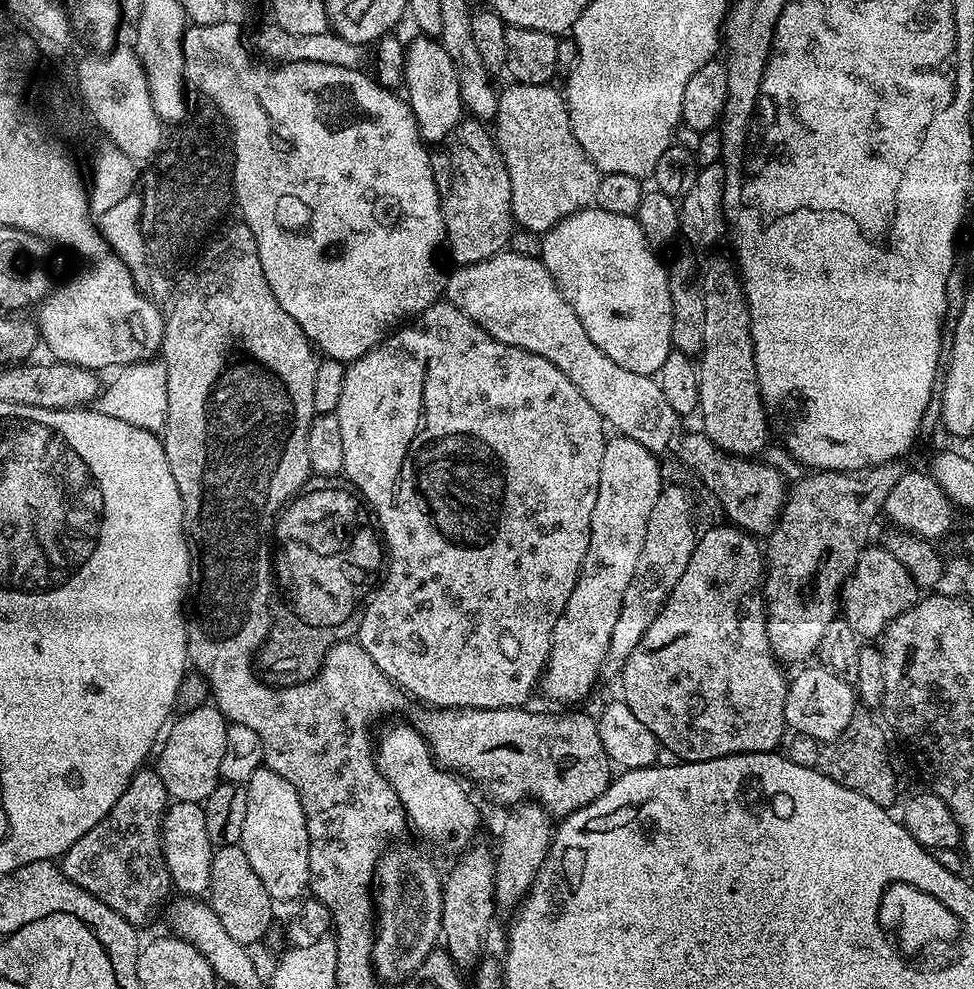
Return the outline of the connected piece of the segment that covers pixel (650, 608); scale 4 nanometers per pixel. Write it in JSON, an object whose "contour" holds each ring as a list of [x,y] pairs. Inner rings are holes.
{"contour":[[[665,487],[650,510],[650,518],[646,522],[646,542],[642,542],[638,562],[634,565],[634,578],[630,578],[626,585],[626,594],[622,594],[622,610],[618,610],[614,630],[610,630],[610,650],[603,666],[605,673],[619,674],[624,669],[630,654],[634,654],[634,646],[642,642],[642,634],[650,630],[650,622],[658,618],[674,586],[678,586],[678,578],[686,574],[697,539],[698,527],[692,521],[691,498],[680,488]]]}

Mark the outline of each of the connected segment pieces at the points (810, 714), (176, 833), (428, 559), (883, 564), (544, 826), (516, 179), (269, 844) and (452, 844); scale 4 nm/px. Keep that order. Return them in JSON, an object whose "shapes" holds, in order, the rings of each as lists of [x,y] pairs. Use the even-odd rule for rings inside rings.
{"shapes":[[[[821,666],[804,668],[789,679],[784,722],[791,731],[793,728],[793,733],[812,736],[819,742],[832,741],[846,730],[857,709],[855,687],[829,669]]],[[[181,800],[169,803],[164,811],[164,821],[160,824],[160,845],[173,889],[184,898],[203,897],[210,886],[210,866],[214,851],[210,834],[206,834],[203,807]]],[[[447,302],[432,304],[419,316],[384,337],[379,344],[374,345],[366,354],[362,354],[357,360],[351,361],[344,369],[342,378],[342,394],[338,397],[338,404],[334,413],[339,429],[342,430],[342,462],[344,463],[343,475],[348,476],[347,483],[362,497],[363,503],[374,513],[375,523],[382,533],[383,543],[386,545],[386,568],[388,564],[388,577],[379,581],[378,587],[367,597],[360,613],[360,631],[358,642],[374,658],[374,666],[386,674],[396,683],[401,692],[412,696],[421,705],[430,708],[519,708],[529,703],[532,691],[537,691],[544,675],[544,669],[548,662],[548,655],[552,649],[552,631],[574,590],[574,586],[580,577],[582,562],[586,558],[586,550],[590,546],[590,518],[594,514],[594,502],[598,502],[598,478],[602,474],[602,454],[606,443],[606,425],[603,418],[582,398],[578,386],[574,386],[554,362],[546,362],[546,358],[538,358],[538,354],[530,354],[530,350],[522,350],[518,346],[506,346],[506,342],[498,342],[486,330],[482,330],[462,310],[458,310]]],[[[868,546],[861,551],[856,560],[854,570],[848,575],[840,594],[842,619],[865,641],[872,642],[875,638],[883,637],[888,623],[898,618],[906,610],[910,610],[918,599],[916,583],[910,578],[906,566],[894,558],[882,546]]],[[[521,802],[511,809],[500,828],[500,848],[496,855],[495,901],[501,909],[515,909],[528,895],[532,883],[544,865],[548,848],[552,844],[553,817],[535,802]]],[[[551,83],[509,85],[499,93],[495,144],[509,172],[513,221],[523,231],[543,234],[570,214],[595,205],[602,173],[574,138],[561,89],[552,88]]],[[[262,766],[250,774],[244,793],[246,819],[239,843],[241,850],[246,854],[250,866],[254,866],[254,874],[262,878],[262,886],[266,886],[266,894],[270,894],[273,902],[299,901],[309,891],[310,846],[306,814],[302,810],[298,790],[294,790],[294,786],[286,782],[282,774],[274,774],[274,770]]],[[[404,722],[397,728],[388,728],[381,736],[379,733],[374,751],[376,765],[390,782],[394,794],[398,794],[411,827],[413,824],[430,843],[445,848],[451,854],[465,851],[477,839],[476,827],[480,824],[480,812],[475,802],[459,784],[461,781],[436,763],[427,742],[411,723]]]]}

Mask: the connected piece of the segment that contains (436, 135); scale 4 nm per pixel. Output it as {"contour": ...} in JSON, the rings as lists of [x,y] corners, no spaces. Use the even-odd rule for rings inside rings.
{"contour":[[[417,35],[417,40],[407,41],[404,49],[404,78],[408,108],[414,114],[420,131],[420,139],[429,145],[439,140],[447,141],[465,115],[464,103],[458,90],[458,78],[450,54],[442,50],[439,39]],[[432,143],[432,144],[431,144]]]}

